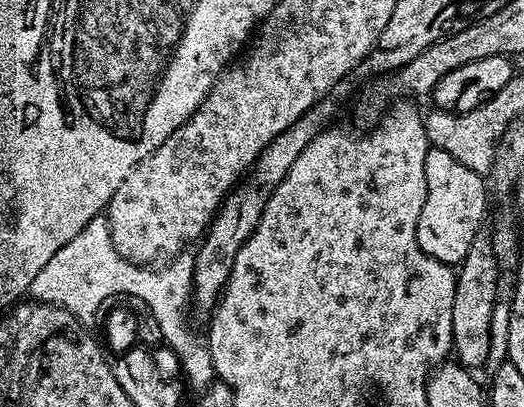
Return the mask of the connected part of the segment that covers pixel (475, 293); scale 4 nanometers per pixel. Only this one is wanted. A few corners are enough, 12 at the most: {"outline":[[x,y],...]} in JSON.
{"outline":[[481,231],[458,266],[454,357],[469,371],[492,353],[502,270]]}

